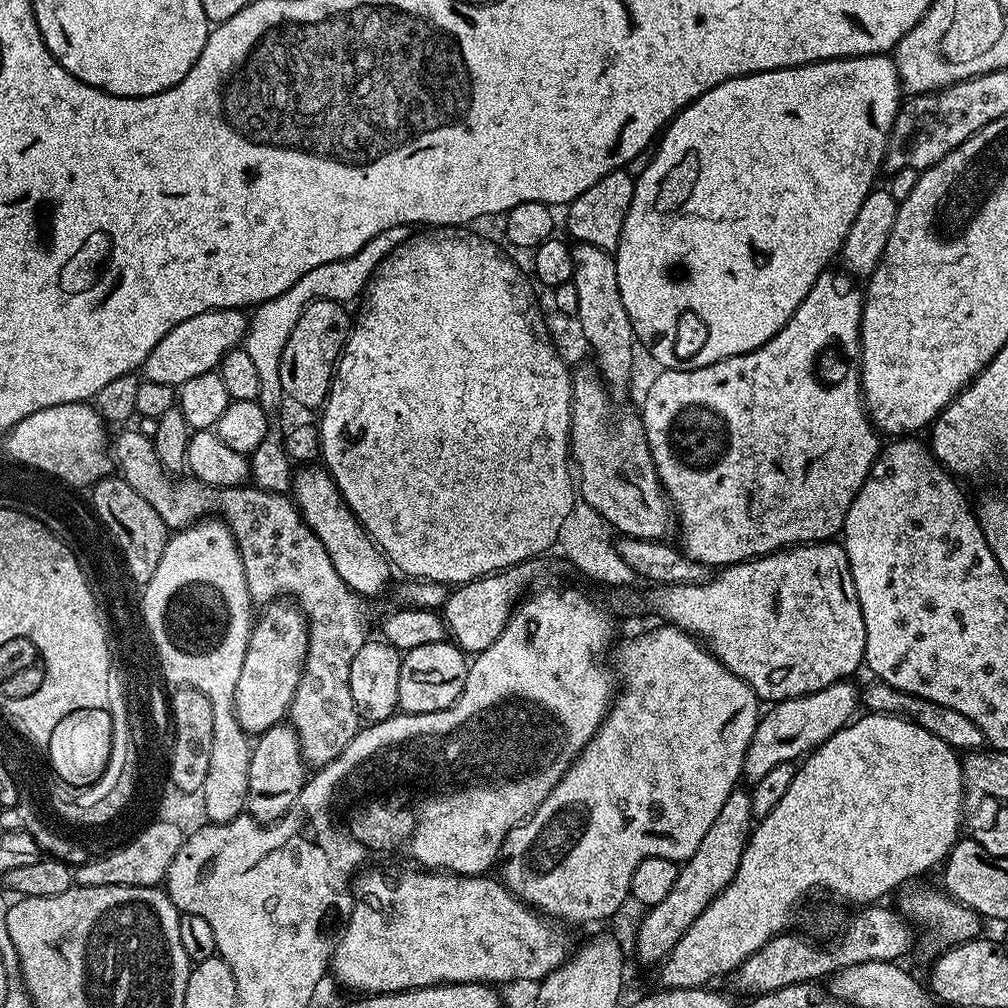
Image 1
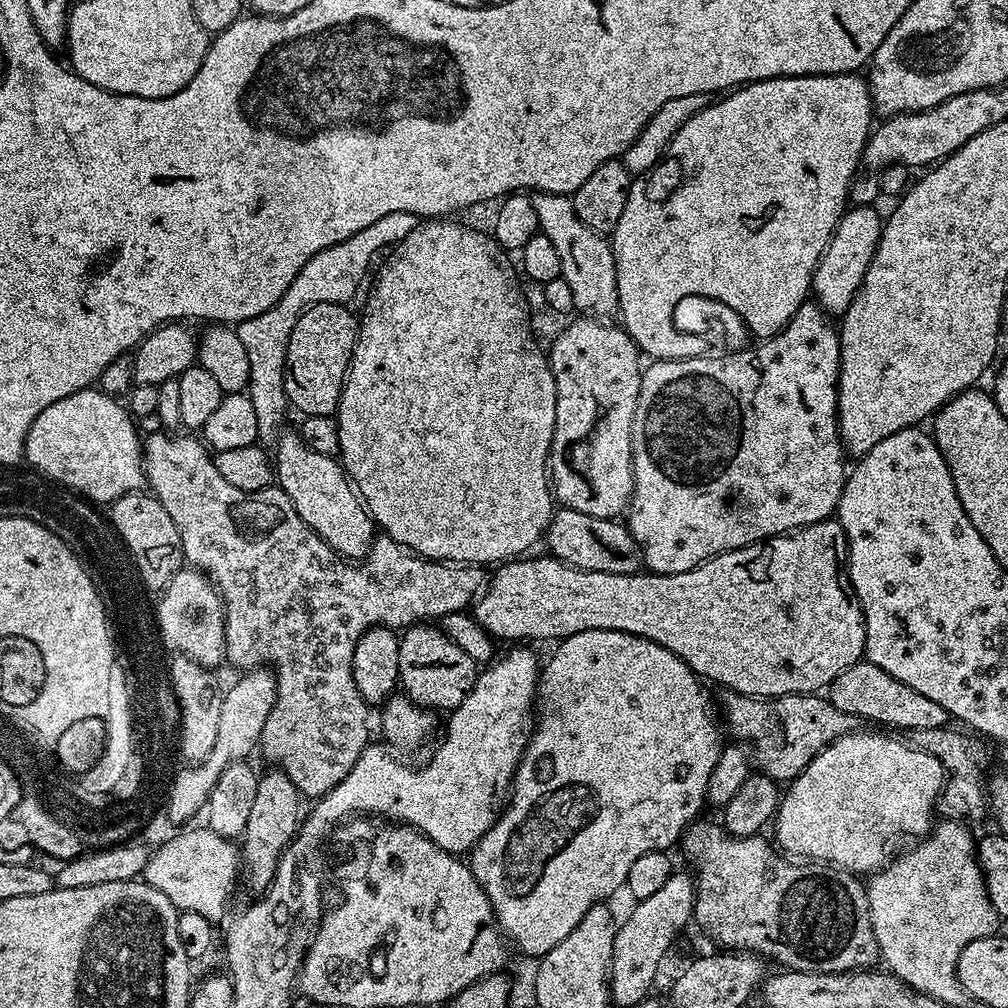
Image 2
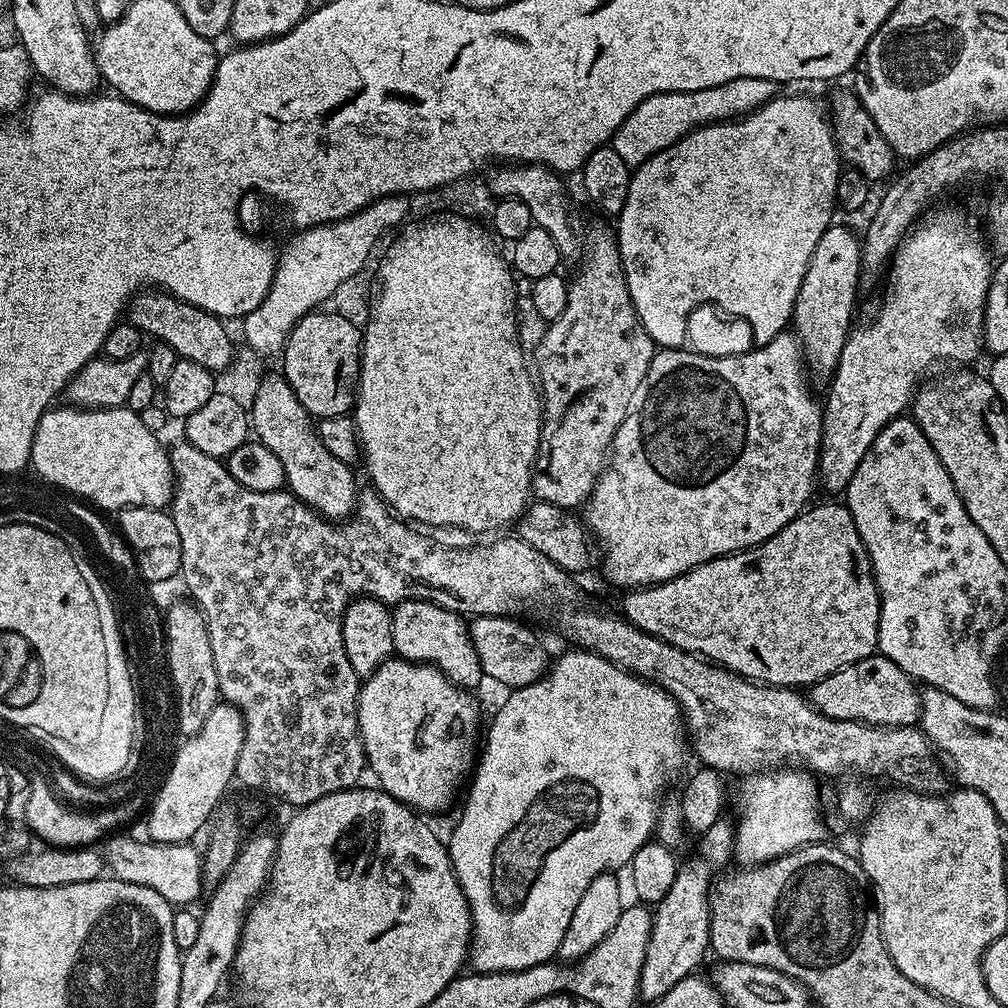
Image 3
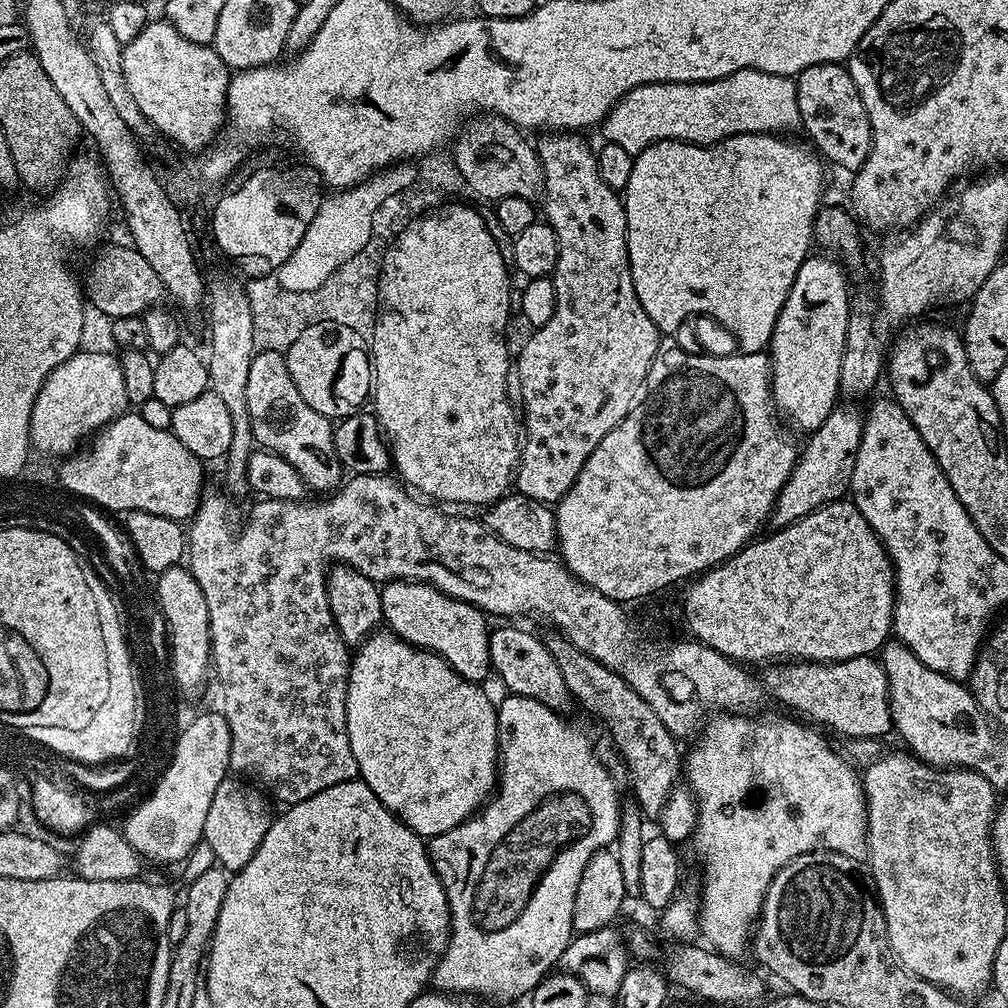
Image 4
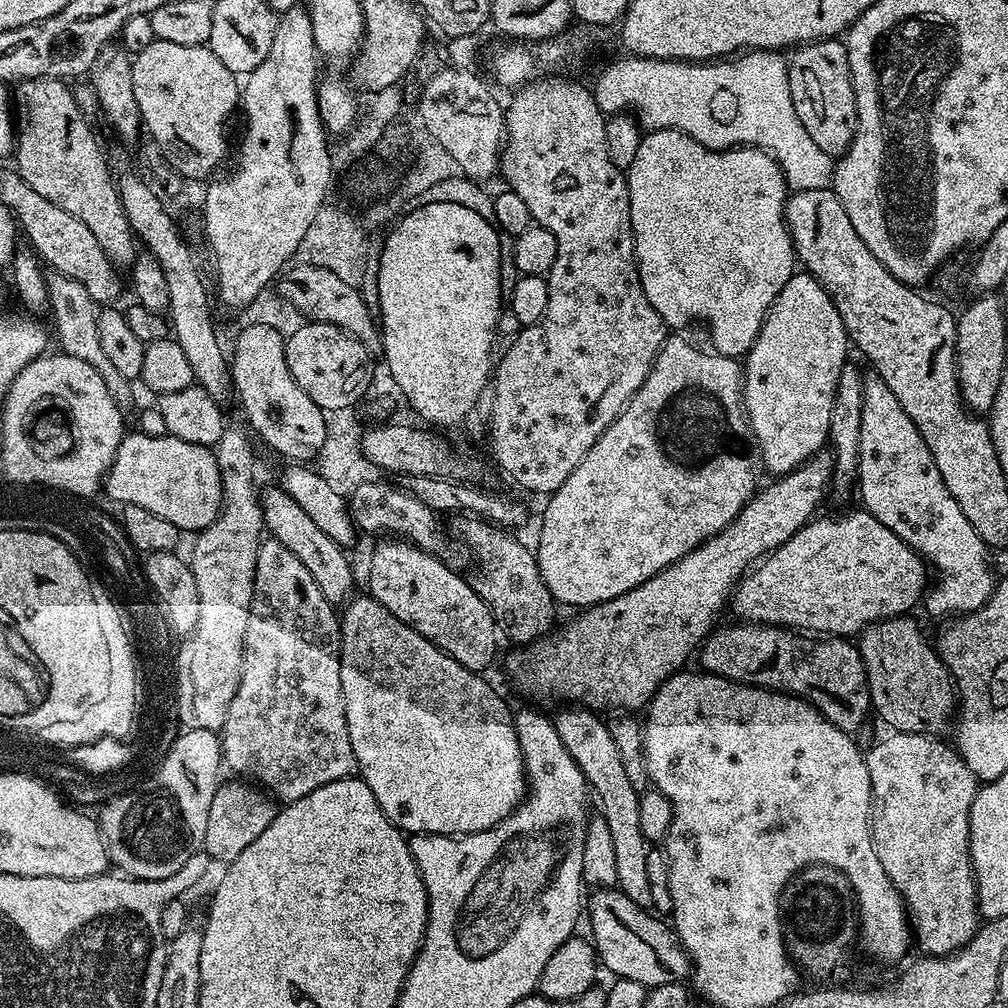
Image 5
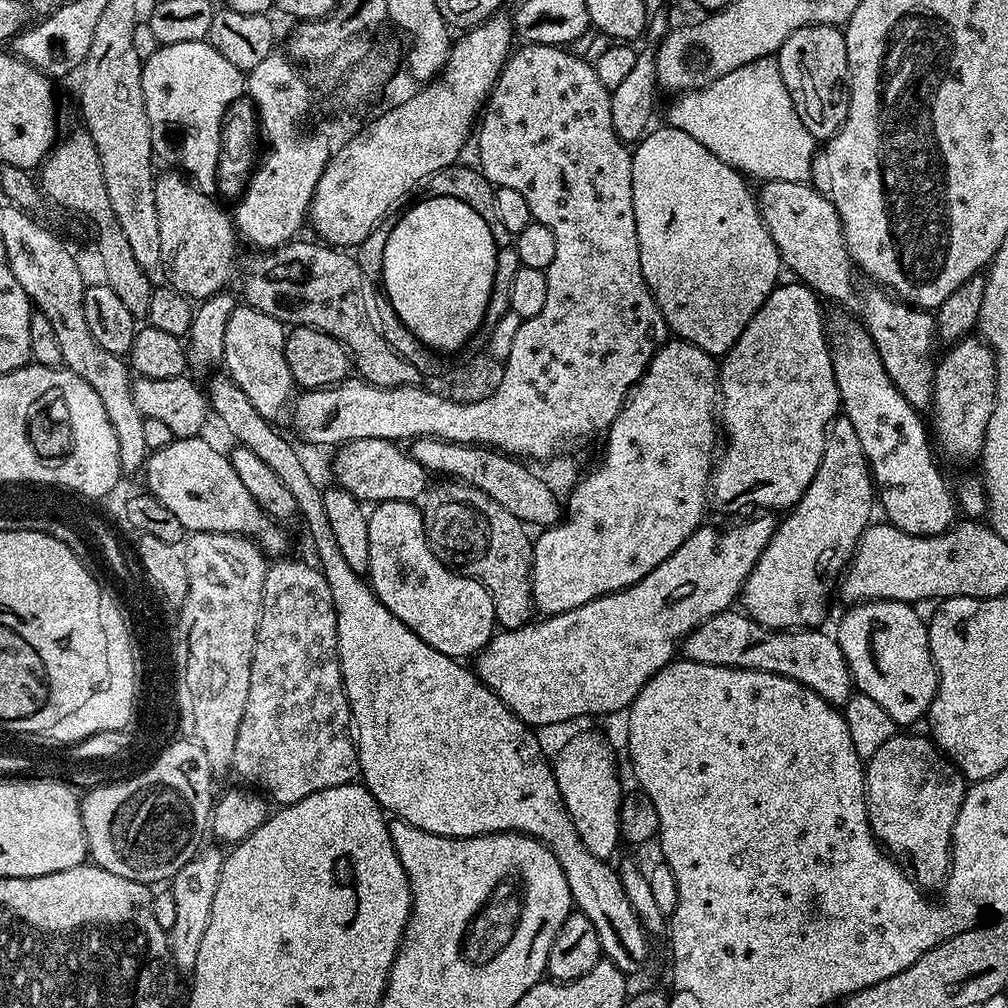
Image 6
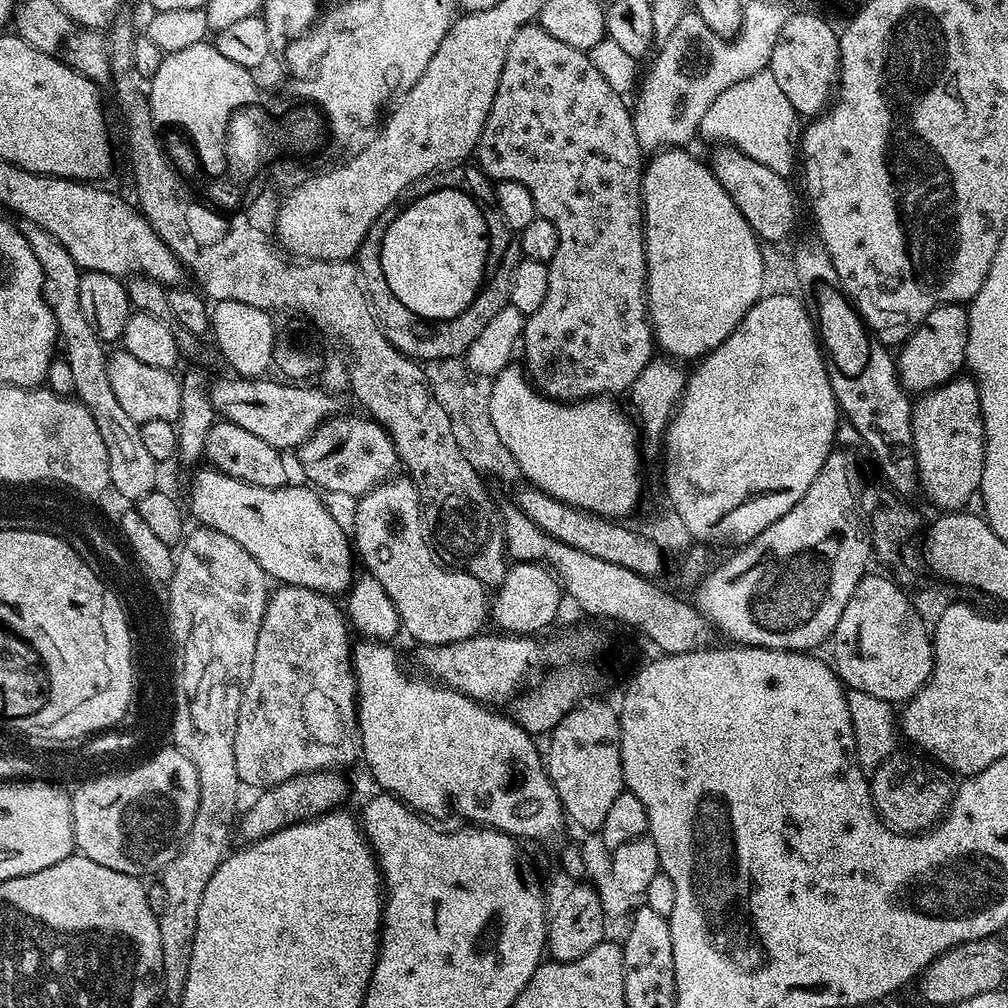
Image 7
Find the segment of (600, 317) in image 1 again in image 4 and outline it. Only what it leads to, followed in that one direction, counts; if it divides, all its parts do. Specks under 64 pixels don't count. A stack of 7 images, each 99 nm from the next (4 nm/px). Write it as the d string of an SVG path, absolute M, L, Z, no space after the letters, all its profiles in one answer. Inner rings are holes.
M484 114L473 119L455 137L456 149L452 148L450 152L459 179L468 183L468 188L474 195L489 202L511 196L535 201L543 193L544 175L540 156L531 143L528 145L524 141L524 136L521 129L500 116Z

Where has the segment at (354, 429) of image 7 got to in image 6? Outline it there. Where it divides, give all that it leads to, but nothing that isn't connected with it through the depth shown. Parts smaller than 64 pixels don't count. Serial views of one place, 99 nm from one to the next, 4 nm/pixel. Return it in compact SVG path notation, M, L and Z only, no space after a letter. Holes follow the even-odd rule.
M362 438L343 445L332 464L335 483L361 502L382 500L419 501L430 487L425 469L399 443L382 438Z

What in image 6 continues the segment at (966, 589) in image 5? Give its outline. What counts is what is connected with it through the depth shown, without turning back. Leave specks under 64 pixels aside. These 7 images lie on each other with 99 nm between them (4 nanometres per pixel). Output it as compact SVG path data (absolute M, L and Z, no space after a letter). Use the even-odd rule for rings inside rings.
M847 318L840 324L840 328L831 329L830 347L832 350L832 365L834 366L834 378L840 395L842 414L850 418L854 425L854 431L858 439L862 441L862 450L868 459L868 471L872 473L872 482L878 504L884 507L887 523L903 532L909 532L915 536L937 536L947 532L952 527L958 516L958 505L954 499L953 489L948 488L936 460L932 457L934 444L930 439L929 429L926 427L921 413L890 382L890 374L886 374L886 366L882 366L882 358L865 330L864 325L855 319Z

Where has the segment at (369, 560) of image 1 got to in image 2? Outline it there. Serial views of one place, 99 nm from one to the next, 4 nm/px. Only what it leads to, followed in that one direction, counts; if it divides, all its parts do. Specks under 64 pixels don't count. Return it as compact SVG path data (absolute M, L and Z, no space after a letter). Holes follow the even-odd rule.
M285 431L274 445L274 480L290 498L298 518L326 542L339 556L349 562L359 562L372 551L378 529L364 501L360 499L348 478L343 464L336 456L318 454L302 442L299 431ZM276 451L276 452L275 452Z

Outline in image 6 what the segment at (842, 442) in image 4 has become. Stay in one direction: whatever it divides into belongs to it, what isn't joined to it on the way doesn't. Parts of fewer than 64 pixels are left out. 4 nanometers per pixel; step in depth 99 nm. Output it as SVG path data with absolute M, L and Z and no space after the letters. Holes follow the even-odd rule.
M752 514L749 516L752 516L749 520L744 520L741 524L732 524L729 528L707 528L707 526L697 528L694 534L690 534L690 538L686 538L686 542L682 542L682 546L678 546L678 550L674 550L674 554L670 554L670 558L666 558L666 562L654 566L654 570L650 570L650 574L646 574L638 583L623 588L620 592L614 592L611 596L599 596L597 600L591 600L574 610L566 610L562 614L545 615L543 618L533 619L531 622L523 624L521 628L506 628L497 631L484 649L476 653L474 657L476 675L483 679L485 686L512 713L521 717L525 724L536 730L541 730L540 728L546 727L547 724L564 724L567 720L578 719L579 716L608 716L611 714L612 708L616 712L621 711L620 713L623 713L632 707L634 698L640 693L642 686L646 686L649 678L658 674L658 670L662 670L666 665L672 663L678 652L678 638L691 634L695 628L700 627L702 622L706 622L706 618L710 618L719 612L729 611L735 605L732 604L735 600L737 603L738 595L743 589L750 570L754 568L762 550L766 548L770 538L775 534L778 523L777 517L772 517L775 516L772 514Z

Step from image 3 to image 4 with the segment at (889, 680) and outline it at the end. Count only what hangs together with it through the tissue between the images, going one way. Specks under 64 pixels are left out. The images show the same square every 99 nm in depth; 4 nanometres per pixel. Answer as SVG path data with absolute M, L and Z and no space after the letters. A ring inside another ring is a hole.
M859 656L833 664L773 662L763 672L764 691L771 699L773 696L778 703L797 712L792 714L821 729L829 728L848 740L880 740L893 731L888 709L888 680L879 659Z

